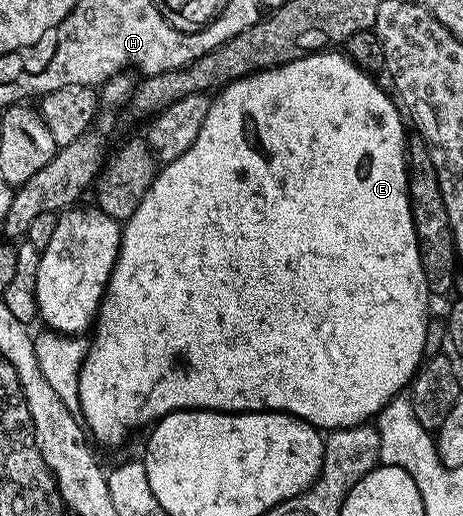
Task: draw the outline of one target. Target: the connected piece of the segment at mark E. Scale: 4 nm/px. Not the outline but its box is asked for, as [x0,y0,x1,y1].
[78,50,430,444]

